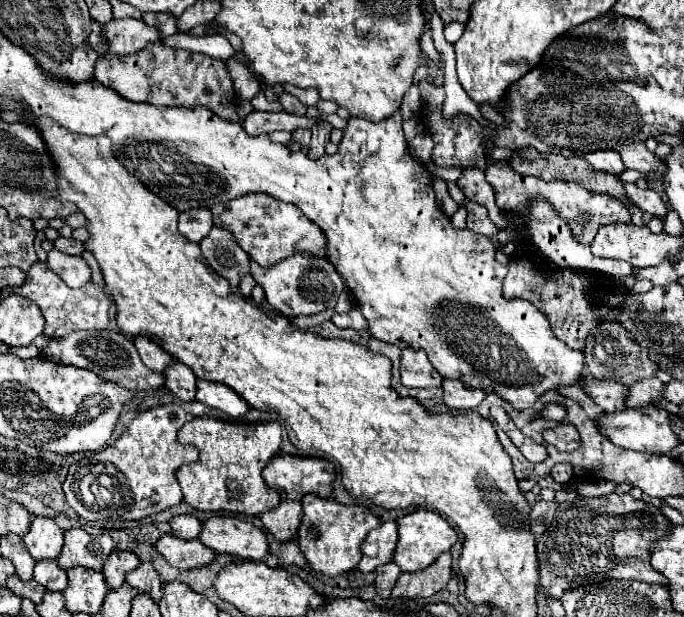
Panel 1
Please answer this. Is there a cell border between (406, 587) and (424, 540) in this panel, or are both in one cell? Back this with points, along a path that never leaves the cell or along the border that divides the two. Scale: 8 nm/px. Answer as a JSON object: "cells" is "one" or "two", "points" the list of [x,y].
{"cells":"two","points":[[402,573],[410,574],[411,572],[423,571],[430,567],[431,564],[434,564],[435,560],[439,559],[439,556],[450,552]]}

